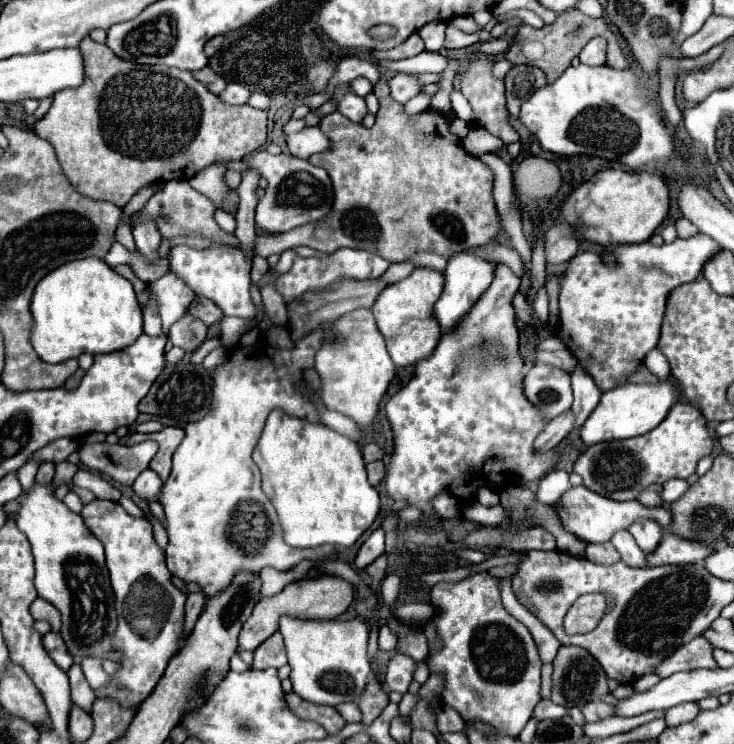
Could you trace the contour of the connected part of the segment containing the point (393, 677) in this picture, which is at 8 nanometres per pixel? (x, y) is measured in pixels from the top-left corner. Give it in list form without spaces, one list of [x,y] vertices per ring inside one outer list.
[[[393,652],[391,658],[387,660],[387,666],[385,666],[385,668],[387,668],[385,678],[387,678],[389,690],[397,690],[397,692],[405,694],[409,682],[413,680],[415,662],[413,662],[409,656],[405,656],[405,654]]]

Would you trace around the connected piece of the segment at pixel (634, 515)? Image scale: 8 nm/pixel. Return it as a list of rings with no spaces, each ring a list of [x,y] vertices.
[[[575,486],[571,488],[567,494],[563,494],[563,498],[553,504],[557,508],[557,514],[561,516],[565,528],[573,534],[577,534],[577,538],[585,540],[585,542],[607,542],[613,532],[629,528],[629,524],[633,524],[637,518],[645,516],[645,518],[653,518],[657,520],[663,528],[671,524],[671,514],[663,508],[663,506],[641,506],[641,502],[633,500],[633,502],[613,502],[611,498],[605,498],[597,492],[587,490],[585,486]]]

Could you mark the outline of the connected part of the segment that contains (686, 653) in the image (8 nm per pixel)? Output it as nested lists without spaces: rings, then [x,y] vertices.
[[[697,636],[685,646],[677,648],[671,658],[665,658],[665,662],[661,662],[653,670],[659,678],[665,678],[681,670],[697,670],[697,668],[717,668],[717,662],[713,660],[713,646],[703,636]]]

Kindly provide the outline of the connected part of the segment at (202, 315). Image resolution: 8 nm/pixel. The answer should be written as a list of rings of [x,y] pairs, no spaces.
[[[197,296],[197,298],[191,302],[189,312],[191,312],[195,318],[203,320],[207,326],[211,326],[211,324],[215,324],[217,320],[223,318],[223,312],[221,312],[211,300],[209,300],[209,298],[201,298],[201,296]]]

